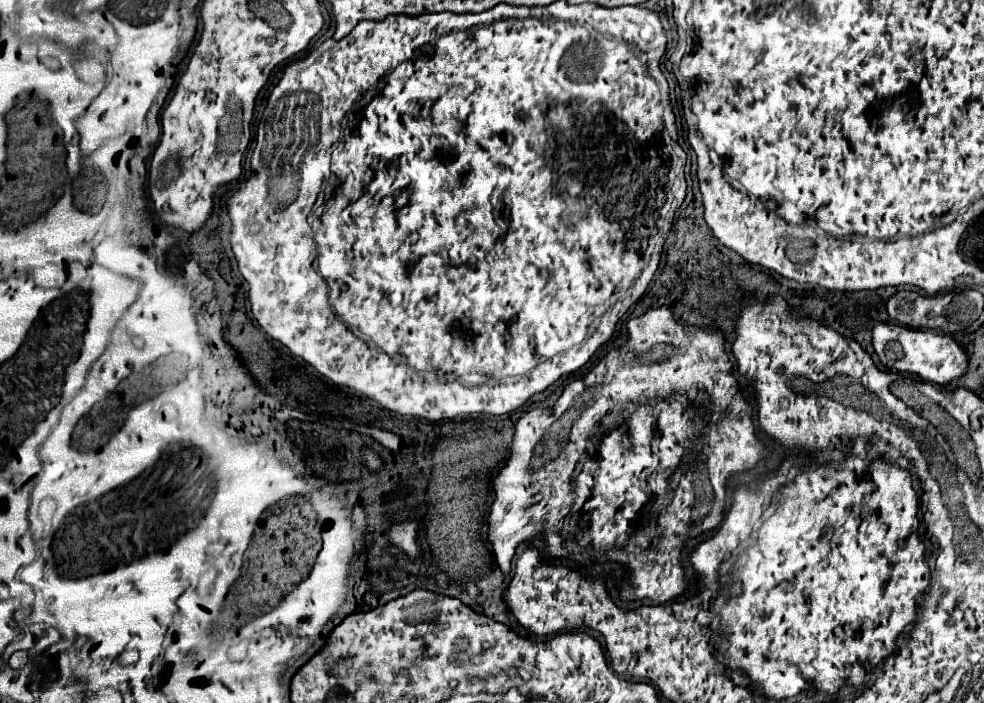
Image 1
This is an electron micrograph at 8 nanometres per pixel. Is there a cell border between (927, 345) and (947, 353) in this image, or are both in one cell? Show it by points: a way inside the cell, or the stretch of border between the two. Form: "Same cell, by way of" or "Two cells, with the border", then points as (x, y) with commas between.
Same cell, by way of (941, 356)

